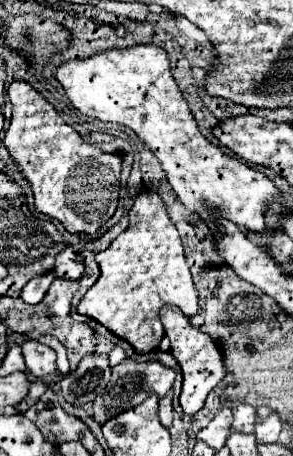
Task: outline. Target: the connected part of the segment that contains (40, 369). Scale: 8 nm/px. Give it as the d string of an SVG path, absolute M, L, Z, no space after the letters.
M27 340L23 344L23 356L25 356L25 364L27 364L27 370L35 376L35 378L43 378L47 374L53 374L57 372L55 368L55 352L37 342L37 340Z

